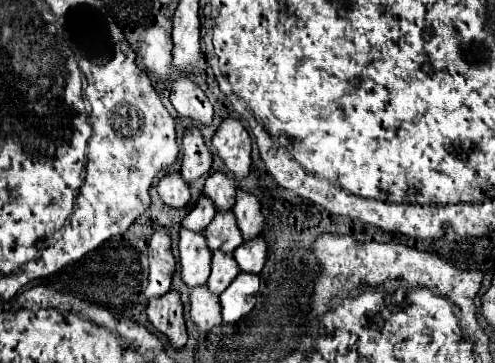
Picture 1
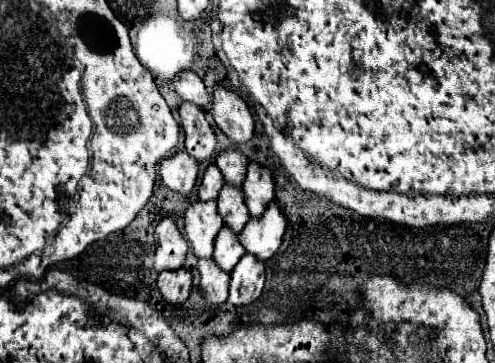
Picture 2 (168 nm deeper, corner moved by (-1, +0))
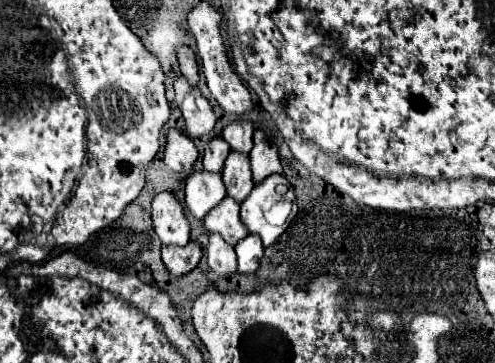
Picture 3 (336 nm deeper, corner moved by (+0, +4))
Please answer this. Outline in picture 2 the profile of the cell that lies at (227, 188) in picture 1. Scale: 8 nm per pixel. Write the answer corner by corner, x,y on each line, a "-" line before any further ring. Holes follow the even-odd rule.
226,150
226,152
218,154
216,166
220,168
226,184
230,184
230,186
242,186
244,184
248,160
238,150

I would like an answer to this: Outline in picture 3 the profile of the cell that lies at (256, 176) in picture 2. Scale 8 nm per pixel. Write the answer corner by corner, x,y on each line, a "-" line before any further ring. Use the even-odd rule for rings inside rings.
261,128
255,130
255,146
253,150
249,152
251,156
251,168
253,168
253,180
259,182
275,172
281,172
281,162
279,162
279,152
277,152
277,146
267,142
265,134

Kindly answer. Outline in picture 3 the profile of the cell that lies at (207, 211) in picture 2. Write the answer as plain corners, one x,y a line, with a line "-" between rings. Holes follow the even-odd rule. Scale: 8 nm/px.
199,170
187,178
185,202
187,202
187,208
191,210
191,214
199,222
203,222
207,210
211,210
211,206
219,204
219,200
223,200
225,196
227,196
227,192
225,192
221,172

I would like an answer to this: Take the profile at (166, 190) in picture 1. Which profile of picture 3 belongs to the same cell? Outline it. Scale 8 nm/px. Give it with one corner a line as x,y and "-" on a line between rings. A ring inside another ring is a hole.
169,128
167,130
167,144
165,144
165,154
163,162
171,172
191,172
193,164
197,160
197,146
193,140
183,134
179,128

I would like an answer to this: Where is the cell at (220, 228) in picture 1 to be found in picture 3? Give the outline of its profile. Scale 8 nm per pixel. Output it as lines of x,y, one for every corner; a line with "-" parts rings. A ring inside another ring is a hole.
231,150
225,166
223,166
223,182
227,188
227,194
231,194
237,202
243,202
247,194
253,190
253,174
249,164
249,154

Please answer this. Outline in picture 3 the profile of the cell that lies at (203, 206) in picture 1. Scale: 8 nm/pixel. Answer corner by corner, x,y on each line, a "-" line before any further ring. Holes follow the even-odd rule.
221,134
207,140
205,152
203,152
203,168
211,170
211,172
221,172
229,150
231,150
231,146
225,142
225,138

